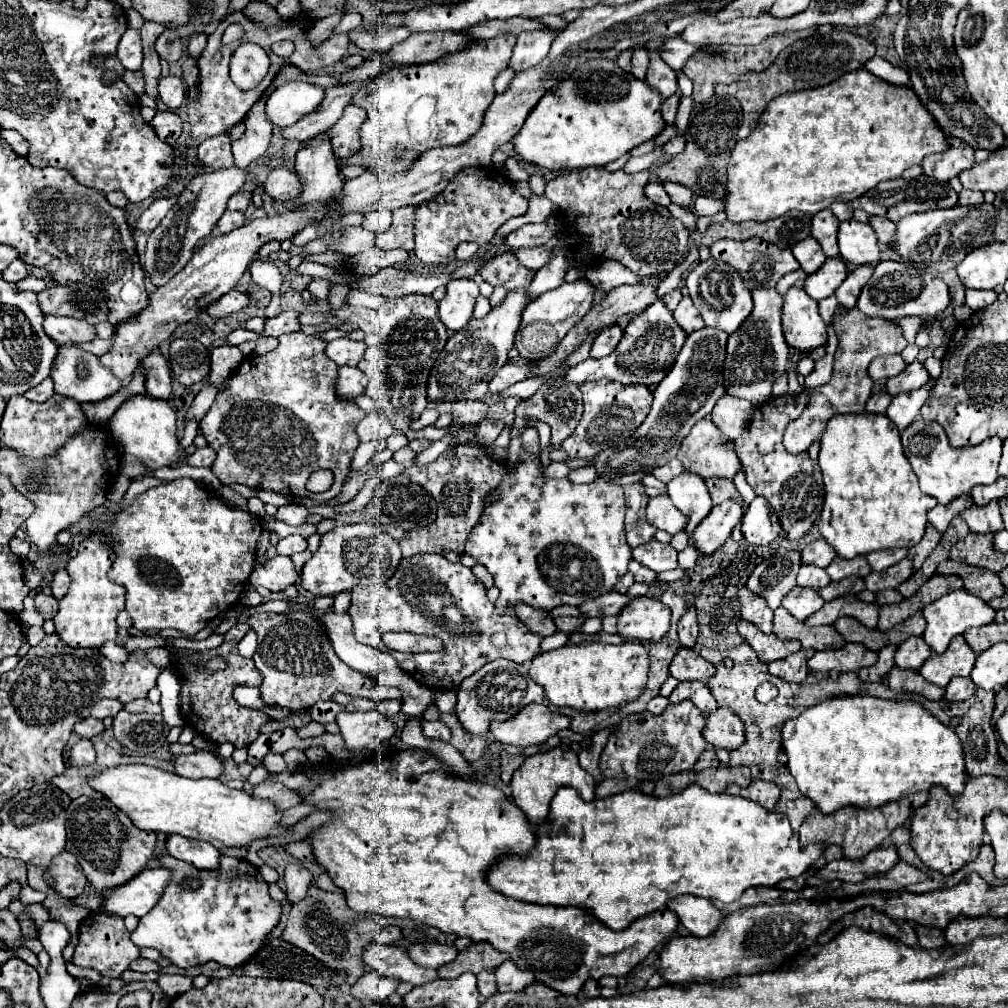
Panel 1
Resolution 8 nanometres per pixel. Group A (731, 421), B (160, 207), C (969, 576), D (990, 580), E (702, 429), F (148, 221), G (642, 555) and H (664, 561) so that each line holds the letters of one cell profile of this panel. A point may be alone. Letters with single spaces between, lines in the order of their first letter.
A
B F
C D
E
G H

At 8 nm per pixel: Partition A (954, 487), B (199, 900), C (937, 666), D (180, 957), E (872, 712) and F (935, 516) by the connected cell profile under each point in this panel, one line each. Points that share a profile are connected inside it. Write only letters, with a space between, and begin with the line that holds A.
A
B D
C
E
F

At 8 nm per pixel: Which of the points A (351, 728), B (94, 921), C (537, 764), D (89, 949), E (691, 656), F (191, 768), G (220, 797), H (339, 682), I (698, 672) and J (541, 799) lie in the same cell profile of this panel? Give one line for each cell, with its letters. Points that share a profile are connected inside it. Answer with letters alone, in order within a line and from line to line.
A
B D
C J
E I
F
G
H

